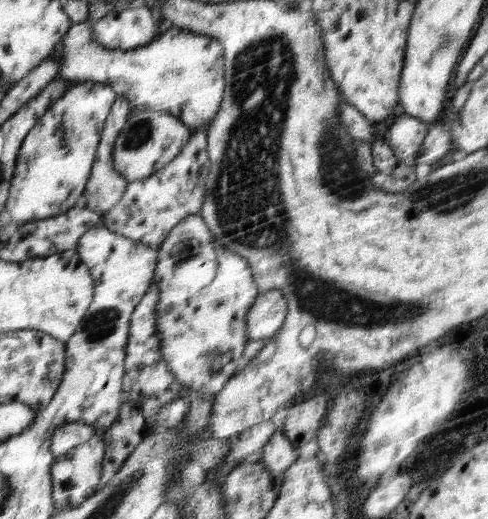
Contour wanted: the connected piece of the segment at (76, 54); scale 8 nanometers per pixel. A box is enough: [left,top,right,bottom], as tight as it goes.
[48,21,227,131]

